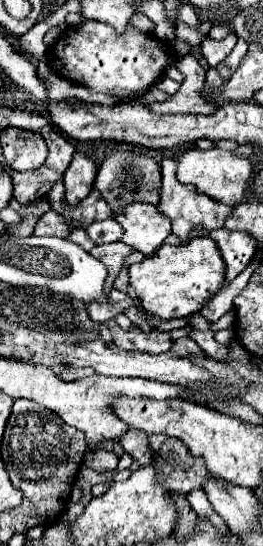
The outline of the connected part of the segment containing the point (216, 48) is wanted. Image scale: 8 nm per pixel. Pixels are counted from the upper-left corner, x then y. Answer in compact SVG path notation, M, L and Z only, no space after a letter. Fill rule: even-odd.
M228 35L222 41L214 41L210 37L204 37L201 44L202 55L210 67L216 67L218 63L222 63L230 55L234 45L236 45L236 35Z

